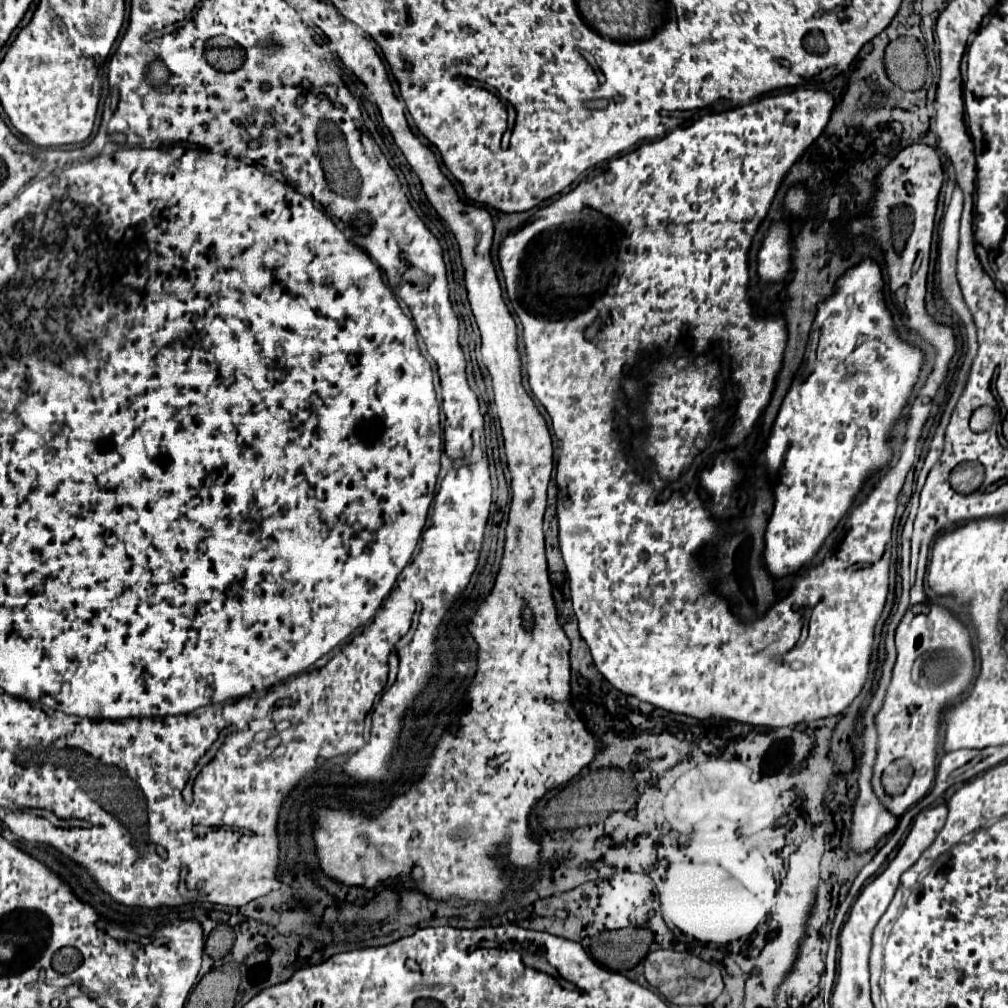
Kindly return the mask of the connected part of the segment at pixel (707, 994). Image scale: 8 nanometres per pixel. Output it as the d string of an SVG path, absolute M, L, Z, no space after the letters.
M666 949L652 951L652 953L646 955L644 977L652 987L656 987L666 997L666 1001L670 1001L674 1005L680 1005L680 1007L682 1005L688 1005L688 1007L690 1005L710 1005L710 1003L716 1001L716 997L724 989L722 975L714 965L702 961L696 955L666 951Z

